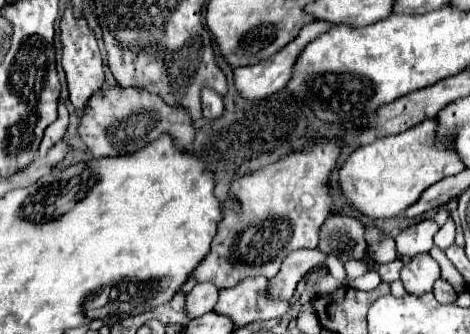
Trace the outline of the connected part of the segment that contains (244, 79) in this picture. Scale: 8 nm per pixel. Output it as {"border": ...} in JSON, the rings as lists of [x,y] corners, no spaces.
{"border":[[[325,21],[309,23],[305,29],[301,29],[301,33],[297,35],[297,39],[293,39],[293,43],[289,43],[289,47],[283,47],[283,51],[279,51],[277,55],[273,55],[273,57],[269,57],[269,59],[263,59],[263,61],[259,61],[259,63],[255,63],[255,65],[247,65],[247,67],[237,67],[237,69],[233,69],[233,81],[235,81],[235,89],[237,89],[239,97],[245,99],[245,101],[263,101],[263,99],[267,99],[269,95],[275,95],[277,91],[281,91],[281,89],[287,85],[287,81],[291,79],[293,65],[295,65],[299,53],[303,51],[303,47],[305,47],[311,39],[315,39],[317,35],[321,35],[323,31],[327,31],[327,29],[331,29],[331,27],[333,27],[333,25],[331,25],[331,23],[325,23]]]}

